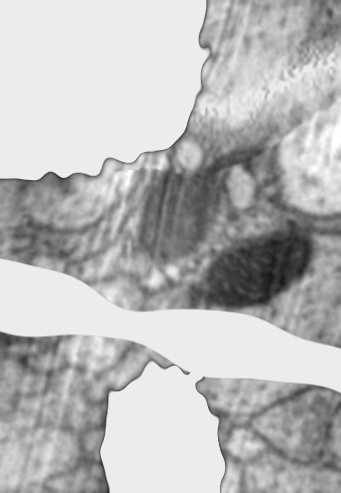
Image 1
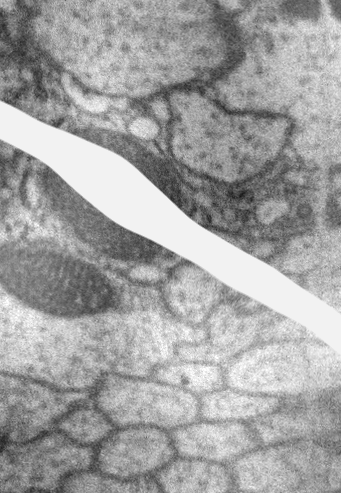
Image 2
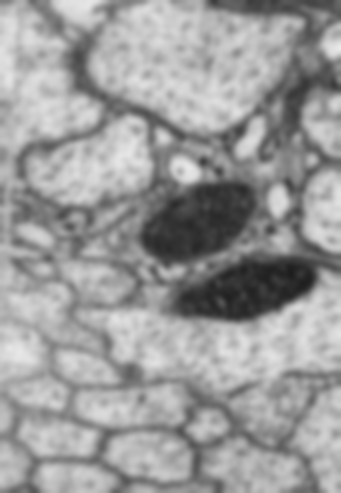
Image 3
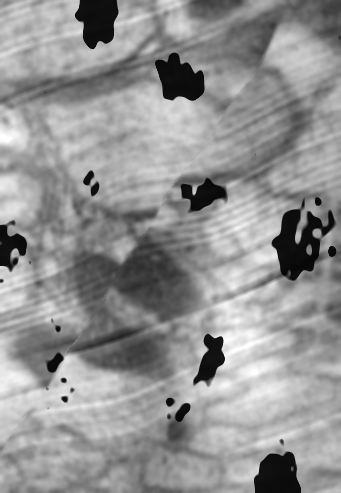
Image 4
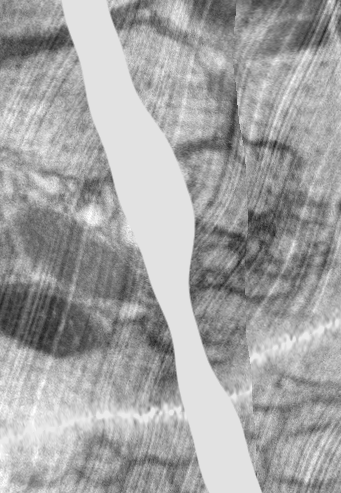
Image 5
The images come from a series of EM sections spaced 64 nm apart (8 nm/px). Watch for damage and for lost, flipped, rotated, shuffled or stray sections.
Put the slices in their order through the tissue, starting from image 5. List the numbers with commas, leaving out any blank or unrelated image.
5, 2, 1, 3, 4

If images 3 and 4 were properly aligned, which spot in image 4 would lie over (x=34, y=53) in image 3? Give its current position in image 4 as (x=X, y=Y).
(x=329, y=116)

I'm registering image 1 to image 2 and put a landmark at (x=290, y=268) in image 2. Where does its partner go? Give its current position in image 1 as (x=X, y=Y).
(x=35, y=387)

